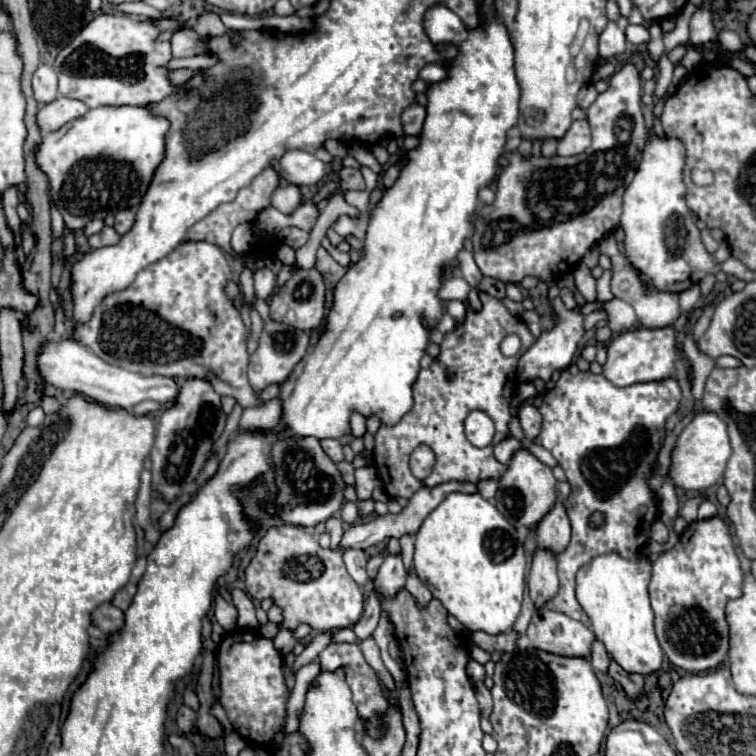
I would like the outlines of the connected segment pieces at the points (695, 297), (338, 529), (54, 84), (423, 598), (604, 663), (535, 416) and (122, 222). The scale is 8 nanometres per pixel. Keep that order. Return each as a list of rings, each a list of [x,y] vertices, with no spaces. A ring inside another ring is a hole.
[[[696,284],[690,290],[680,292],[680,314],[690,312],[696,306],[698,300],[700,300],[700,288]]]
[[[330,518],[330,520],[326,522],[326,528],[328,528],[330,534],[332,534],[332,548],[336,548],[336,546],[338,546],[336,542],[340,542],[342,532],[344,532],[344,528],[342,528],[342,520],[340,520],[340,518]]]
[[[40,66],[32,78],[34,98],[38,104],[50,104],[58,98],[58,76],[50,66]]]
[[[414,568],[408,572],[408,580],[406,580],[406,588],[408,588],[408,592],[418,600],[418,604],[420,606],[426,606],[426,602],[432,598],[432,594],[430,594],[430,590],[426,588],[426,584],[416,576],[416,572],[414,572]]]
[[[594,640],[594,644],[592,644],[590,662],[592,662],[592,666],[594,666],[596,672],[606,672],[608,670],[610,658],[608,658],[608,652],[606,652],[606,648],[604,648],[604,644],[600,640]]]
[[[528,402],[522,404],[518,410],[518,420],[522,424],[526,440],[534,440],[540,432],[540,424],[542,424],[542,416],[540,416],[538,408],[534,404],[528,404]]]
[[[122,210],[116,214],[116,222],[114,222],[114,230],[118,230],[118,234],[126,234],[130,228],[134,226],[134,212],[130,210]]]

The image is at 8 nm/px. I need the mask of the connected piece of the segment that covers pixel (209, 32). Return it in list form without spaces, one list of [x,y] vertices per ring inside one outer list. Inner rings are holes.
[[[204,14],[200,18],[190,20],[186,26],[194,28],[198,34],[206,36],[206,38],[214,38],[214,36],[222,36],[226,32],[224,24],[220,22],[220,18],[216,14]]]

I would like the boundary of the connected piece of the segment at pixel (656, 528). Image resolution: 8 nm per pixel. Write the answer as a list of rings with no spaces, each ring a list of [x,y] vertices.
[[[660,520],[654,522],[652,532],[650,532],[650,538],[656,540],[656,542],[660,542],[660,544],[664,544],[664,542],[668,540],[668,530],[666,530],[666,526],[664,526]]]

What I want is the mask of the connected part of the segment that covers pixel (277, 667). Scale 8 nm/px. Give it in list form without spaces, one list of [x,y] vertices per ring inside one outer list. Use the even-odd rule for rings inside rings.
[[[236,630],[220,642],[218,672],[220,702],[234,730],[250,744],[268,744],[284,728],[288,690],[282,674],[282,654],[274,648],[272,640],[262,638],[258,632]]]

